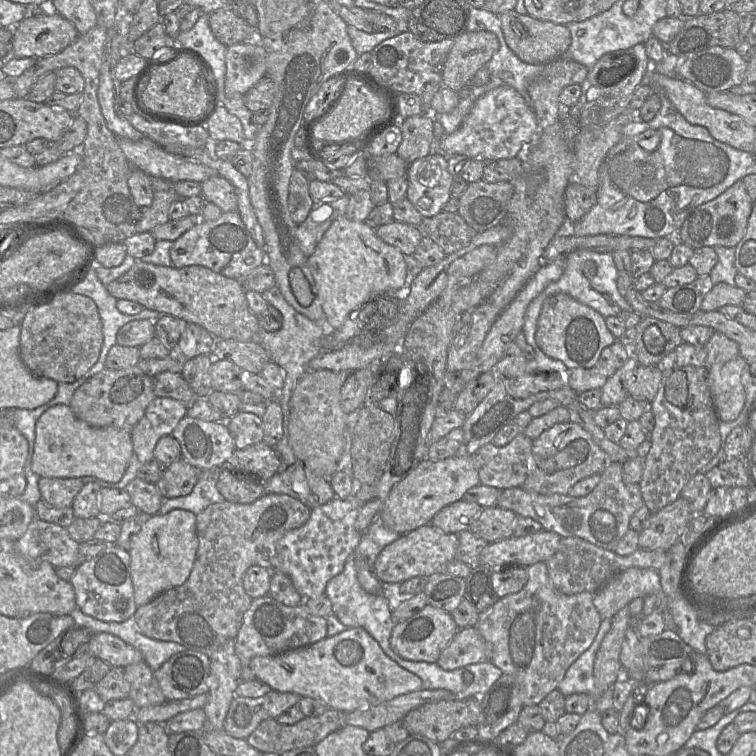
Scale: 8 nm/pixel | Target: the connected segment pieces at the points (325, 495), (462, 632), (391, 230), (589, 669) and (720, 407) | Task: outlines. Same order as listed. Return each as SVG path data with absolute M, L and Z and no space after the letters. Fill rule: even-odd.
M300 460L283 467L262 483L267 493L290 495L310 509L324 505L336 497L329 481L314 473Z
M476 627L459 629L442 651L437 664L444 670L490 661L491 647Z
M396 220L377 227L375 232L385 243L398 248L406 256L413 255L423 238L419 227Z
M602 619L599 631L592 645L569 667L557 690L563 695L588 694L594 695L593 668L596 653L609 629L611 619Z
M738 356L726 363L708 368L708 384L720 422L736 420L745 404L743 374L746 361Z

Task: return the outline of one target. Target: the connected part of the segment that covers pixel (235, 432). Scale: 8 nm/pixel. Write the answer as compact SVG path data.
M239 412L225 423L234 439L236 449L263 442L263 422L259 416L249 412Z

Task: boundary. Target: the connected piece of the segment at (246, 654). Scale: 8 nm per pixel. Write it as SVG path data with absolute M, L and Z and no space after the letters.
M269 595L253 599L244 613L242 625L235 639L236 655L241 664L241 680L256 680L250 668L250 662L254 657L282 654L312 645L325 637L326 619L309 613L303 603L298 606L286 606Z

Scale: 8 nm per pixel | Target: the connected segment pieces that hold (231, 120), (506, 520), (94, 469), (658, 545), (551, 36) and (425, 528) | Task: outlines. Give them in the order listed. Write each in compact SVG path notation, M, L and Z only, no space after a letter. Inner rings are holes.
M220 103L204 126L215 141L229 140L248 146L241 121Z
M497 506L483 508L471 523L469 531L488 543L510 538L514 535L517 514Z
M69 405L46 410L35 427L31 468L40 477L78 478L91 476L116 483L134 455L130 432L116 427L94 427L75 416Z
M681 496L658 512L652 513L647 527L639 532L639 548L670 549L693 515L690 503Z
M514 9L499 14L499 19L507 46L528 64L549 63L565 55L571 45L571 33L563 24L539 20L529 14L520 14Z
M426 524L388 544L375 559L373 570L384 586L398 586L413 577L429 577L444 572L446 565L455 559L458 545L458 534L445 533Z

